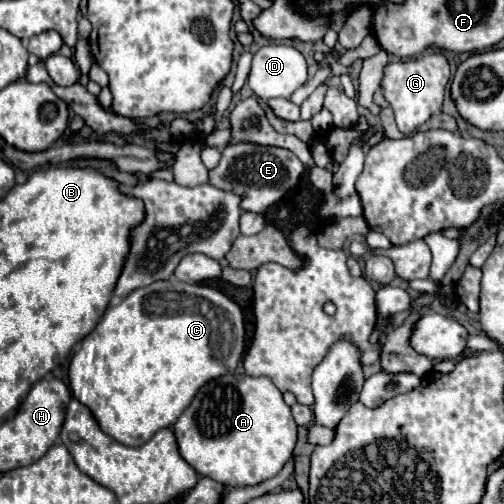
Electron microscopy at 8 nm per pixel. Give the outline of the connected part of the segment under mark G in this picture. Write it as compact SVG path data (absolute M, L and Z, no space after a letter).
M426 52L406 62L390 62L386 66L382 90L384 90L384 98L390 102L394 110L396 124L402 134L412 134L416 126L420 126L434 112L440 110L448 80L450 80L450 66L440 52Z

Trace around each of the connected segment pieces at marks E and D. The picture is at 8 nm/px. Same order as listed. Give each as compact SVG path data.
M228 144L216 168L208 172L208 184L242 196L242 210L266 212L288 190L292 190L304 172L302 162L288 150L260 144Z
M292 44L262 46L248 74L248 86L262 100L288 98L306 80L306 60Z

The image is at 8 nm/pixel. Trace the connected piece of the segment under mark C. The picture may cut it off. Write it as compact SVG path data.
M160 280L134 290L102 316L72 356L68 380L72 396L90 408L102 432L124 446L142 446L154 432L178 420L200 386L212 378L234 372L245 351L245 323L236 302L208 286Z

